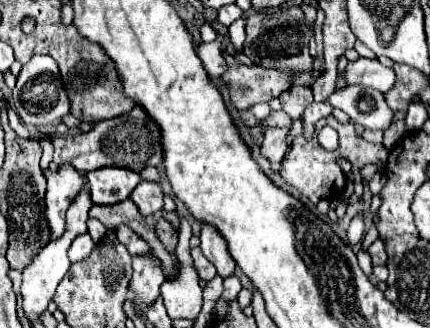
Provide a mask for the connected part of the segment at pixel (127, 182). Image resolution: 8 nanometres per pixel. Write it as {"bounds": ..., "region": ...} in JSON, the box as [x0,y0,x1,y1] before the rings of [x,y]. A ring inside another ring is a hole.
{"bounds":[85,167,141,205],"region":[[[101,167],[89,171],[85,177],[89,181],[91,199],[95,205],[113,205],[127,199],[141,181],[139,173],[123,167]]]}

